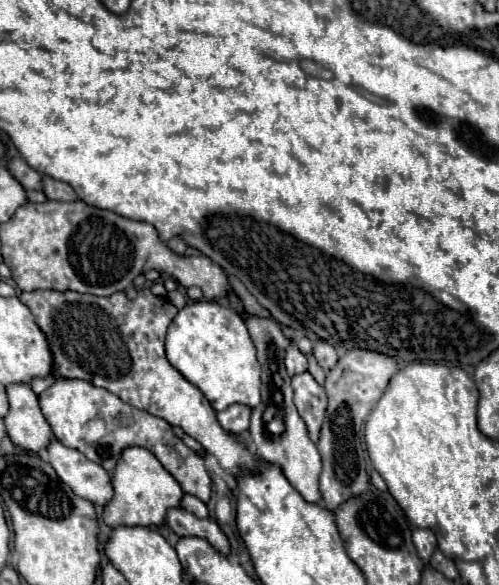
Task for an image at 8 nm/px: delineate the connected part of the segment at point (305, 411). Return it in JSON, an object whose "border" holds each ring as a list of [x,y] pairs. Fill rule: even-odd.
{"border":[[[300,373],[292,377],[294,387],[294,405],[300,417],[308,425],[308,433],[312,441],[318,441],[320,427],[326,413],[326,391],[322,385],[314,381],[310,373]]]}

